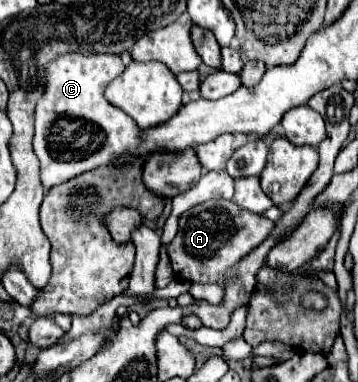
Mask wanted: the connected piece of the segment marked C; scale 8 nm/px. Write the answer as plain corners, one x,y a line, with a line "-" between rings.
70,53
46,67
46,91
36,105
34,151
40,159
40,177
47,194
52,185
134,153
142,143
142,129
104,97
106,85
124,71
118,55
84,57

